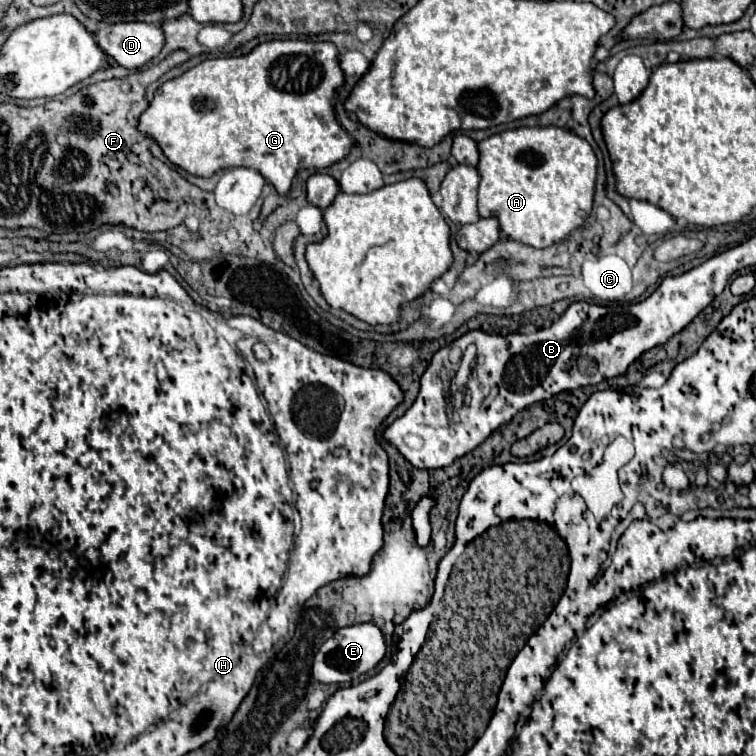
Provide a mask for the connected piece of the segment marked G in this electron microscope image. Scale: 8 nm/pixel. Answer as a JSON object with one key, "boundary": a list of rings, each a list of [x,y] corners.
{"boundary":[[[262,42],[244,56],[204,60],[182,76],[164,82],[140,116],[138,130],[152,138],[174,166],[194,176],[210,178],[218,170],[244,166],[258,170],[278,194],[286,194],[298,170],[328,168],[342,160],[354,144],[334,120],[332,110],[332,96],[342,82],[344,74],[338,66],[338,50],[332,42]]]}

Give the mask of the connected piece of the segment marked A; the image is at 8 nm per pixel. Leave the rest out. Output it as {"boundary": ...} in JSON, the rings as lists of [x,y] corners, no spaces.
{"boundary":[[[556,126],[516,128],[478,142],[478,150],[478,212],[482,218],[494,216],[508,238],[532,248],[548,248],[588,220],[596,156],[584,138]]]}

